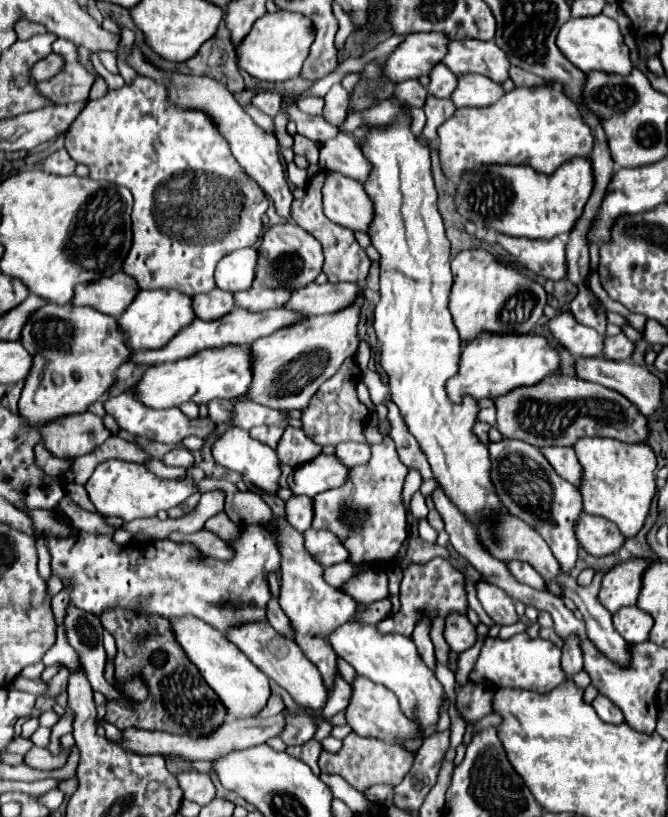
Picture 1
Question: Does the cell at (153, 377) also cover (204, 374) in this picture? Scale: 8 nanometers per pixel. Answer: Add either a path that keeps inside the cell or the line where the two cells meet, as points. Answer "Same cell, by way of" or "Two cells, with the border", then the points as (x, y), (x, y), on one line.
Same cell, by way of (188, 382)

